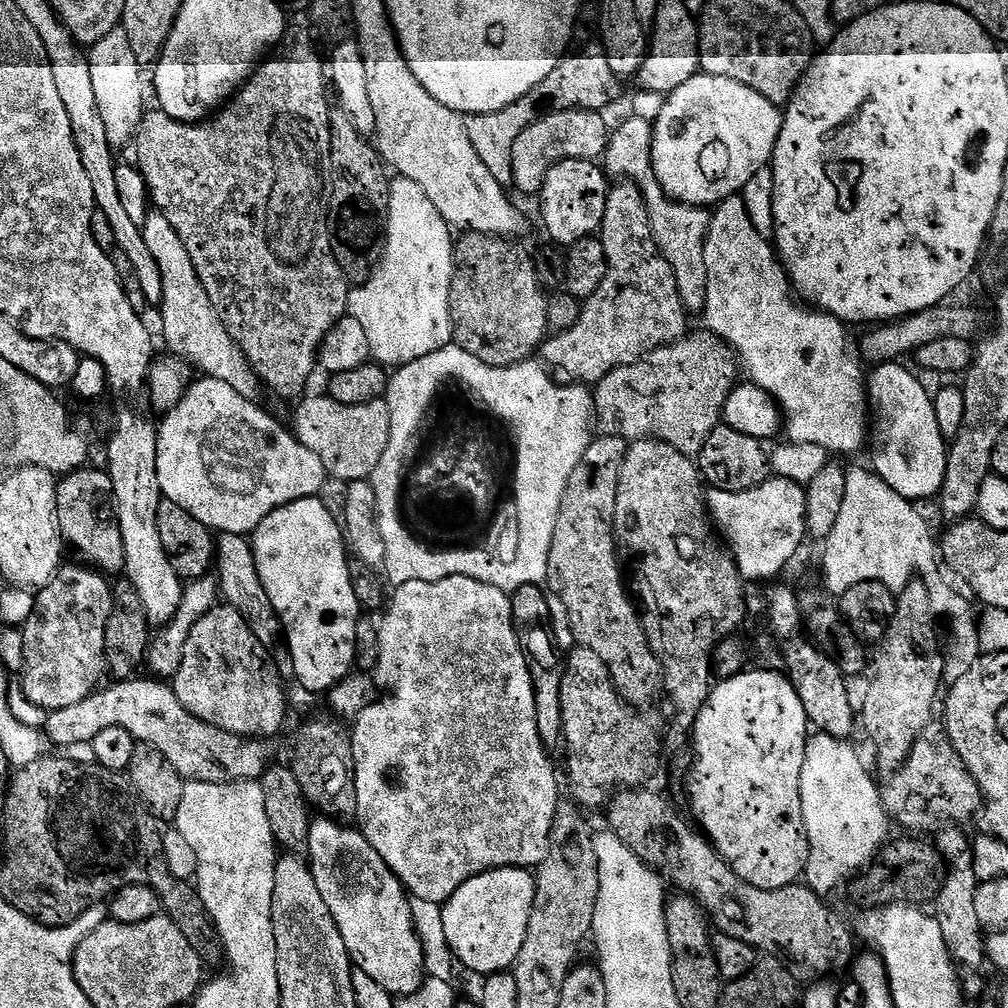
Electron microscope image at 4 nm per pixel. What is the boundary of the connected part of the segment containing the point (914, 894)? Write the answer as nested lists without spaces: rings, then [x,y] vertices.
[[[924,838],[912,839],[916,840],[893,839],[881,851],[878,862],[873,863],[855,881],[858,899],[872,904],[868,906],[887,906],[890,904],[928,906],[931,900],[935,901],[939,897],[945,880],[944,856],[935,843],[927,844],[924,841],[927,839]]]

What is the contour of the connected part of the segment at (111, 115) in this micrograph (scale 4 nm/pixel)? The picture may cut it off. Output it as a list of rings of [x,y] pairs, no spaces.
[[[122,26],[111,31],[91,47],[89,60],[94,72],[97,104],[102,118],[104,118],[104,124],[106,124],[108,138],[116,146],[120,146],[120,144],[131,145],[134,137],[139,133],[140,125],[144,122],[146,109],[149,107],[147,104],[148,96],[150,100],[150,80],[149,77],[148,80],[144,77],[145,65],[138,62],[138,58],[134,54],[134,46],[130,46],[130,38]]]

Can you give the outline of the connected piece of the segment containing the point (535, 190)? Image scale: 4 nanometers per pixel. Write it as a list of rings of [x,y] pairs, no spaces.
[[[568,108],[565,112],[549,111],[541,115],[538,122],[534,122],[520,136],[520,141],[512,147],[511,175],[516,175],[516,184],[526,195],[535,197],[544,189],[544,179],[552,165],[560,160],[594,160],[599,161],[603,157],[608,138],[610,124],[604,121],[605,113],[591,108]]]

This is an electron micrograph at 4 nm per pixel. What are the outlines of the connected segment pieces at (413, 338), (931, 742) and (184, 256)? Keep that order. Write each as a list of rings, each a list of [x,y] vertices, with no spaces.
[[[400,178],[393,183],[390,210],[386,216],[388,243],[384,245],[384,255],[380,257],[380,263],[375,271],[367,277],[369,280],[361,288],[353,287],[348,303],[348,315],[362,322],[370,338],[371,359],[375,363],[403,366],[418,358],[426,358],[426,354],[434,354],[453,343],[454,236],[452,240],[453,229],[436,208],[436,203],[429,198],[426,190],[422,190],[422,186],[416,180]]]
[[[939,727],[927,728],[900,768],[882,788],[884,809],[893,821],[913,828],[913,833],[935,833],[948,825],[963,825],[982,808],[982,793],[971,770],[956,749],[953,738]]]
[[[167,215],[152,216],[147,223],[143,223],[142,231],[153,259],[159,262],[162,270],[164,336],[168,339],[169,346],[173,348],[169,349],[189,361],[197,360],[201,368],[206,371],[203,373],[211,379],[234,386],[234,390],[238,390],[244,396],[255,397],[256,387],[261,387],[262,380],[247,353],[232,335],[232,330],[228,327],[218,304],[216,309],[216,304],[208,293],[209,285],[196,269],[196,264],[186,250],[180,233],[176,231],[175,224]]]

